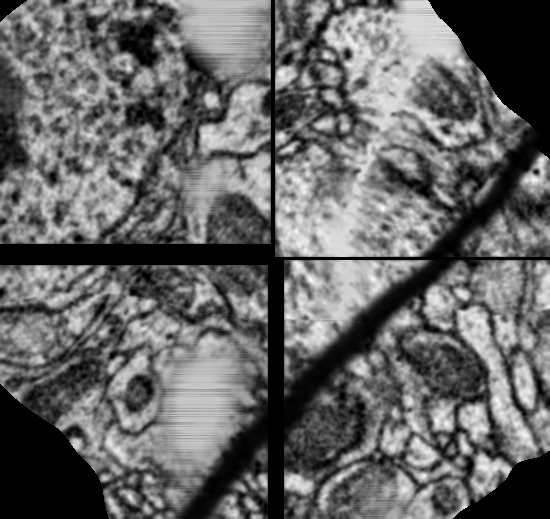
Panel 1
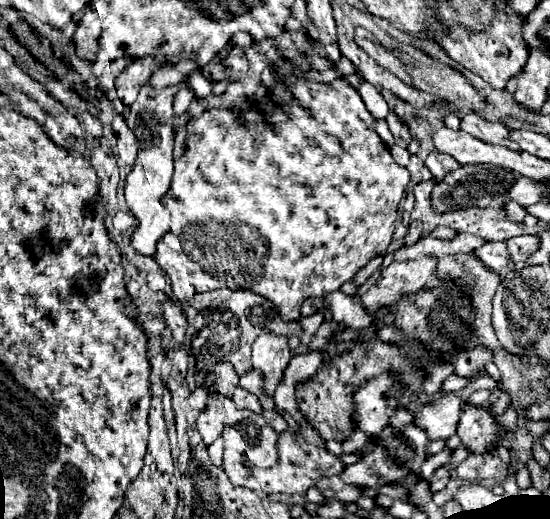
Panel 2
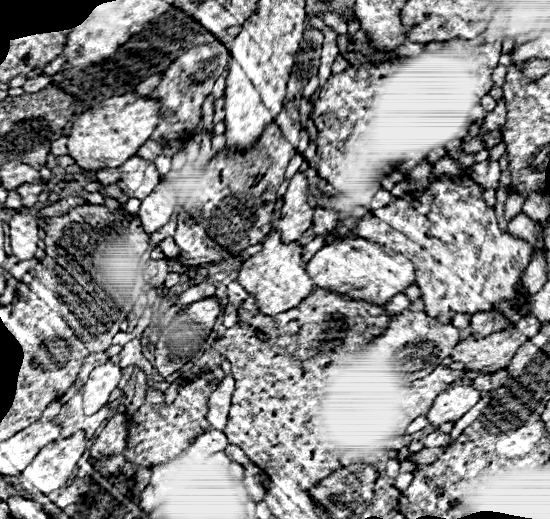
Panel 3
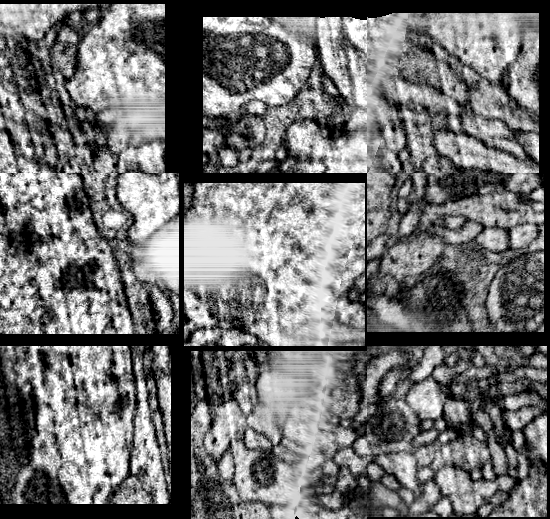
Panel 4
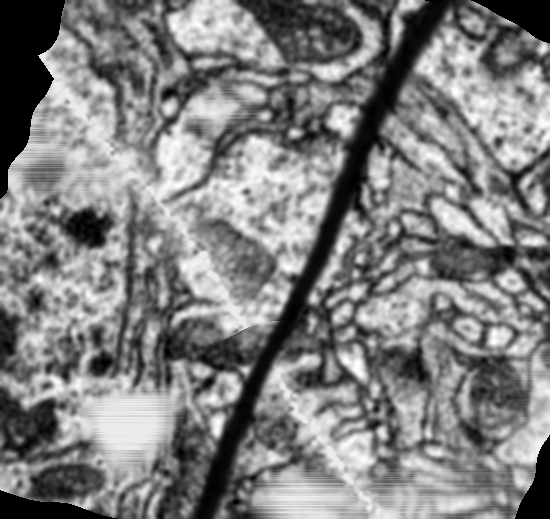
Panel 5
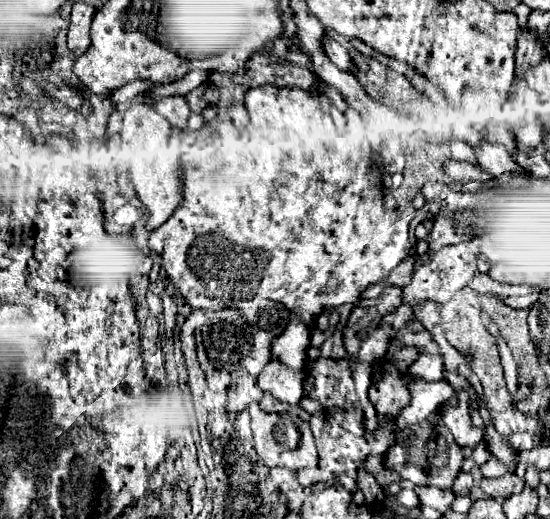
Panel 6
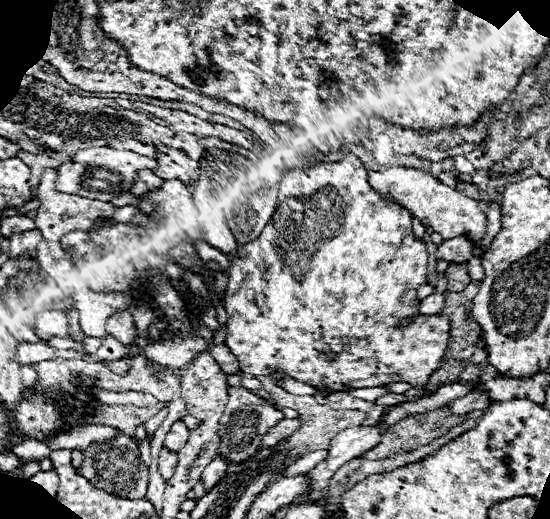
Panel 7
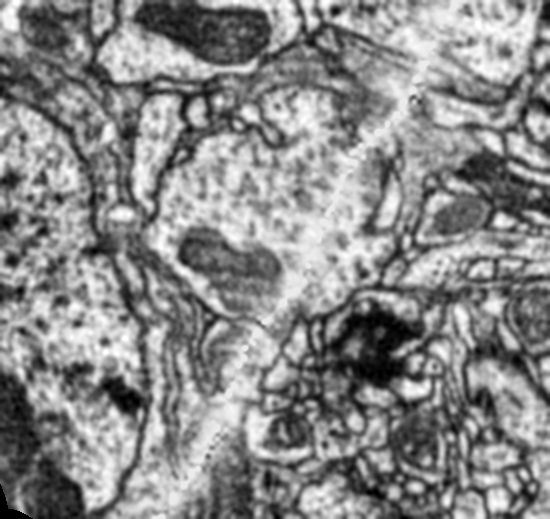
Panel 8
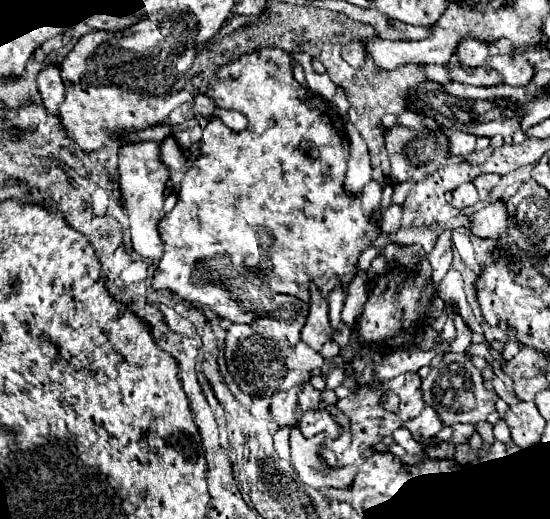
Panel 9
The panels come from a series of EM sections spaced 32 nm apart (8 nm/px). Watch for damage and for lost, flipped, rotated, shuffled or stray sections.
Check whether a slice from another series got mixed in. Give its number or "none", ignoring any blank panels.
3

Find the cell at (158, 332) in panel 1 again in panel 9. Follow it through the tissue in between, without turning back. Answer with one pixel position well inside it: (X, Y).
(283, 407)

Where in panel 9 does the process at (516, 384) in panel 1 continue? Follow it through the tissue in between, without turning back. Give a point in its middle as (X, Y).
(517, 71)

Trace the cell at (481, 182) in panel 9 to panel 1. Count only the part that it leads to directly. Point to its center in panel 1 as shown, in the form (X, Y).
(421, 455)

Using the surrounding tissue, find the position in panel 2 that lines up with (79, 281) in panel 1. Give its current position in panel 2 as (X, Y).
(150, 414)

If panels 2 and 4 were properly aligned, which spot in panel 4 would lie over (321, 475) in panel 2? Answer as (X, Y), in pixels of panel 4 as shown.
(334, 450)

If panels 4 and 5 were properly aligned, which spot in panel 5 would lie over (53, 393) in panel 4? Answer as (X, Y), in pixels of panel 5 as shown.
(36, 328)

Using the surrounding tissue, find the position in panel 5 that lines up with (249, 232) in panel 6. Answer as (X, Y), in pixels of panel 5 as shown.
(258, 229)

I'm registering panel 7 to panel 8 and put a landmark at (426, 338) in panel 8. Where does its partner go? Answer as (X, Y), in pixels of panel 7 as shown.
(141, 357)

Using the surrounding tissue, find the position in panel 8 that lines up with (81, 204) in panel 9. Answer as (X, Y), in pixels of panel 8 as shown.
(91, 128)

